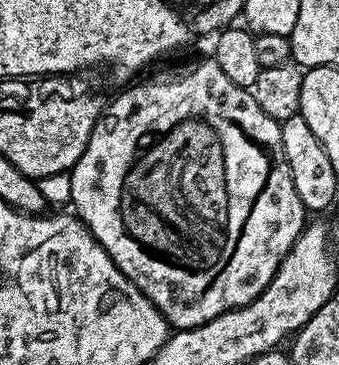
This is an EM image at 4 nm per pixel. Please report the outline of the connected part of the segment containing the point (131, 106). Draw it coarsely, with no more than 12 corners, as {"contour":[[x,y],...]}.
{"contour":[[212,60],[113,99],[69,171],[180,330],[308,222],[281,125]]}

